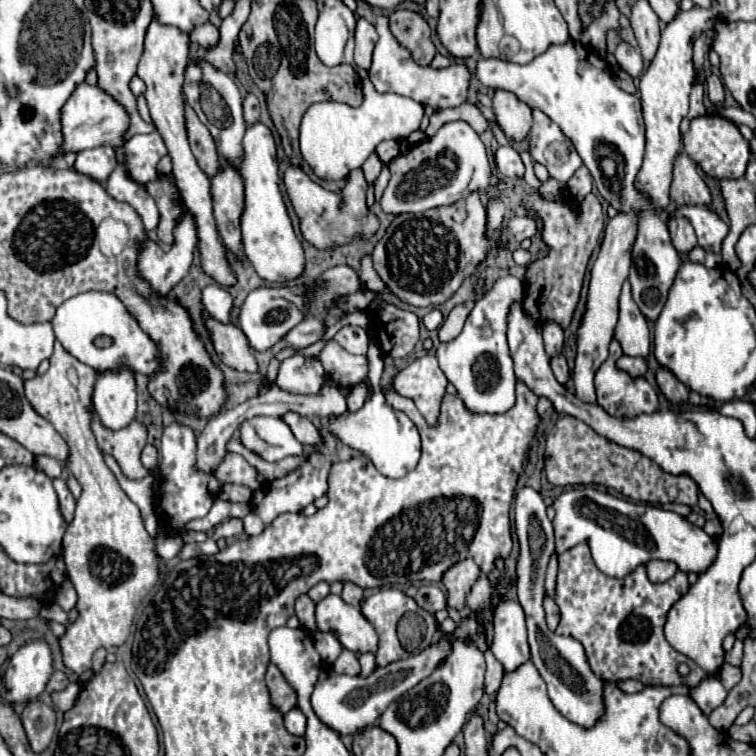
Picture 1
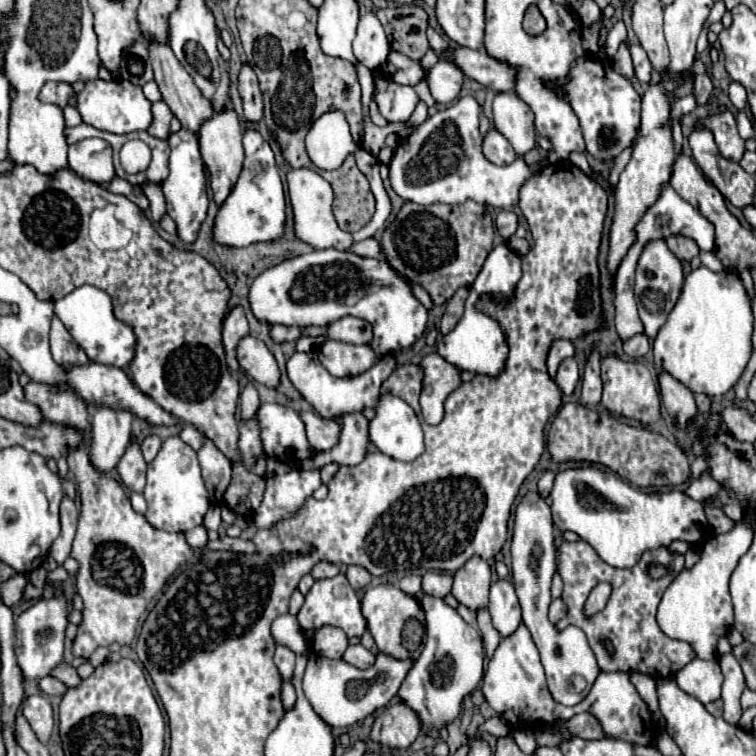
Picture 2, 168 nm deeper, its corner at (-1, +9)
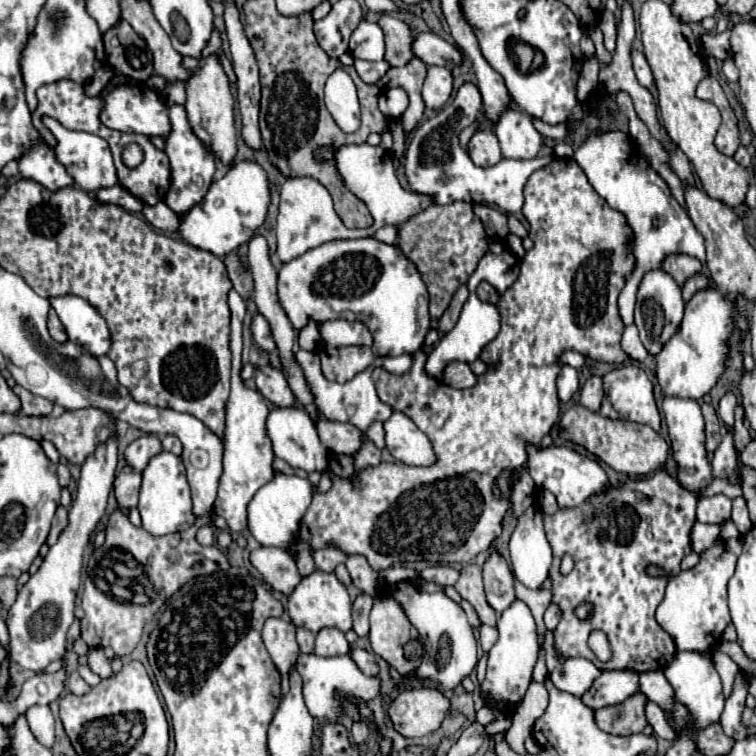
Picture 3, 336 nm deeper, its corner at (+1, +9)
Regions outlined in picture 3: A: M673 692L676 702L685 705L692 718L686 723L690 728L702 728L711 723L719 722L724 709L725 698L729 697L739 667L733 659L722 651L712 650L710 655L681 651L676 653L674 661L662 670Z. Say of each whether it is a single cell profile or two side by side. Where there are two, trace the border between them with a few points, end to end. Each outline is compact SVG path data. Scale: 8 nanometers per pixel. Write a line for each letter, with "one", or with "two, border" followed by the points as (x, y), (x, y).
A: two, border (710, 654), (714, 669), (720, 678), (722, 692), (725, 697)

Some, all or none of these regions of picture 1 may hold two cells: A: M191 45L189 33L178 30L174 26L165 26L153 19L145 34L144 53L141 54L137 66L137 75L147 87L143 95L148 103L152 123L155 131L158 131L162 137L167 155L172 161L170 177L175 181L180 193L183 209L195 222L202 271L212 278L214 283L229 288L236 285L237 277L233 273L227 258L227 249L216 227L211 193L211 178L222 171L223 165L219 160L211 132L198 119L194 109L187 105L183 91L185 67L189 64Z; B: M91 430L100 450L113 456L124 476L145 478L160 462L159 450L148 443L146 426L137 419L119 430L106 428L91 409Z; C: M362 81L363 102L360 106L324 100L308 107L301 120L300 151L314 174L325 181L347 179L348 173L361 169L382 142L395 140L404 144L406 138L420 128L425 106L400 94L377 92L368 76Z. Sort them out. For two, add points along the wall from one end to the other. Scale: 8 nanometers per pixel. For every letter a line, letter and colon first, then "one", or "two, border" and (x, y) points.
A: two, border (187, 105), (184, 110), (184, 124), (189, 148), (197, 166), (210, 179)
B: two, border (147, 442), (141, 450), (140, 460), (149, 472)
C: one

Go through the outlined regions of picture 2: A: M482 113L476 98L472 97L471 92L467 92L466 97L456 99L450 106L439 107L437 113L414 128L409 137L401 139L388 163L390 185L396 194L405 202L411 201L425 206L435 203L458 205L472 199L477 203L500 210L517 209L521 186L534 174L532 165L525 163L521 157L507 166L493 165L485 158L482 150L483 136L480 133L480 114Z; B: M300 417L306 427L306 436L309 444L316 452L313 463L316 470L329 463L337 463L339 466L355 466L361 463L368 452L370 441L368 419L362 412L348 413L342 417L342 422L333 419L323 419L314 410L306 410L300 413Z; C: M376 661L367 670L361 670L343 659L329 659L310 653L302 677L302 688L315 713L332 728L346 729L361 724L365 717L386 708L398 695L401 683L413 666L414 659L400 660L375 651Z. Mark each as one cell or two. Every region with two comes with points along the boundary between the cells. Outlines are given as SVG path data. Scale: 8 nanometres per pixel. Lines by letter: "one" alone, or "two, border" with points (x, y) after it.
A: one
B: two, border (341, 423), (339, 439), (336, 444), (327, 451), (316, 452)
C: one

